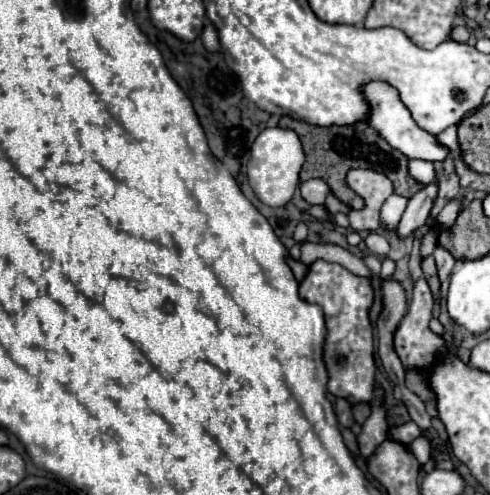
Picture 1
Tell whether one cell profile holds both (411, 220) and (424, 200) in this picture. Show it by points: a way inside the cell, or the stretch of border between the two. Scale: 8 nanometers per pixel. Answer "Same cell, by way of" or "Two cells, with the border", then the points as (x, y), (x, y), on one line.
Same cell, by way of (413, 208)

